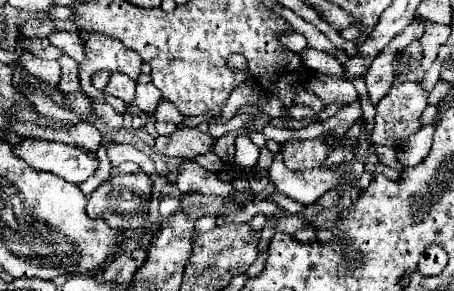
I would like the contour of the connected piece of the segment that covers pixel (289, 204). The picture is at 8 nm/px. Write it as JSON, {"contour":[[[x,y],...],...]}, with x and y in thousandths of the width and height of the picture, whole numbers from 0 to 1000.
{"contour":[[[610,656],[595,667],[588,684],[590,680],[610,698],[639,735],[650,735],[672,718],[670,704],[639,684],[637,677],[621,670],[619,663],[612,663]]]}

